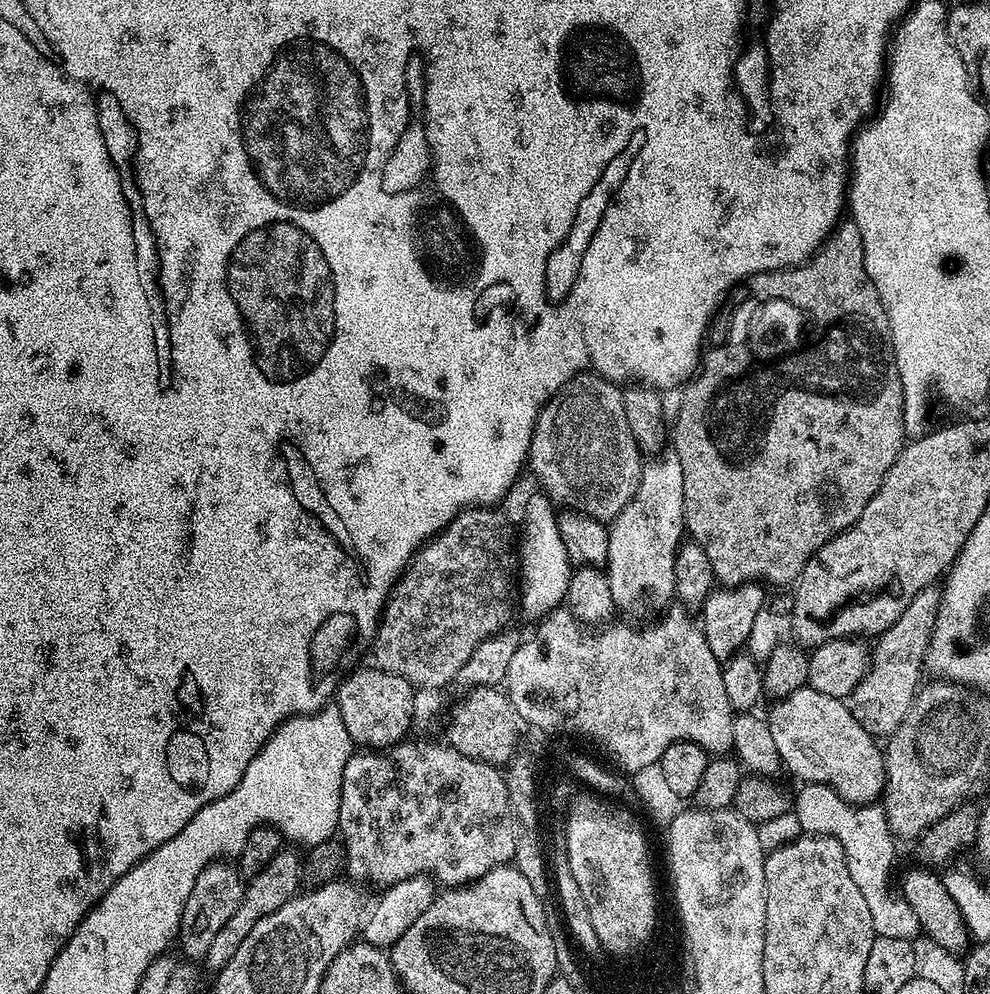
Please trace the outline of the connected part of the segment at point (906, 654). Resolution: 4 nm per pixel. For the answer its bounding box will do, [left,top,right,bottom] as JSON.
[846,587,940,738]

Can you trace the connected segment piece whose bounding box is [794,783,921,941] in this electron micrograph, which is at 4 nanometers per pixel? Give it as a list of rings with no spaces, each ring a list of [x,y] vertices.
[[[801,783],[799,787],[800,789],[794,792],[794,816],[796,812],[796,820],[800,823],[799,831],[814,836],[829,836],[838,842],[838,846],[842,846],[842,854],[846,856],[846,870],[850,870],[850,878],[854,878],[858,890],[862,890],[862,898],[866,898],[866,906],[870,909],[870,922],[877,936],[915,941],[921,935],[918,914],[910,910],[904,897],[894,890],[893,885],[892,888],[888,885],[892,880],[892,863],[896,860],[897,841],[886,822],[883,807],[876,802],[862,805],[846,802],[829,784]]]

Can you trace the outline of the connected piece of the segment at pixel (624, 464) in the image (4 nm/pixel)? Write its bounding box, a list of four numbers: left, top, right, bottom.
[526,371,642,522]

